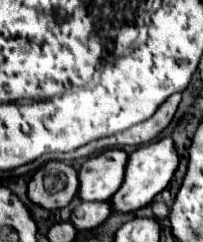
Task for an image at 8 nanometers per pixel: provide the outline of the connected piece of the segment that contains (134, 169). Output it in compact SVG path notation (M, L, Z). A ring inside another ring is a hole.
M169 137L143 145L137 151L133 151L127 159L123 185L119 187L119 191L115 195L111 195L111 211L113 213L131 213L131 211L137 211L137 209L149 205L153 201L153 197L169 185L177 165L179 165L179 157L177 157L175 145Z

